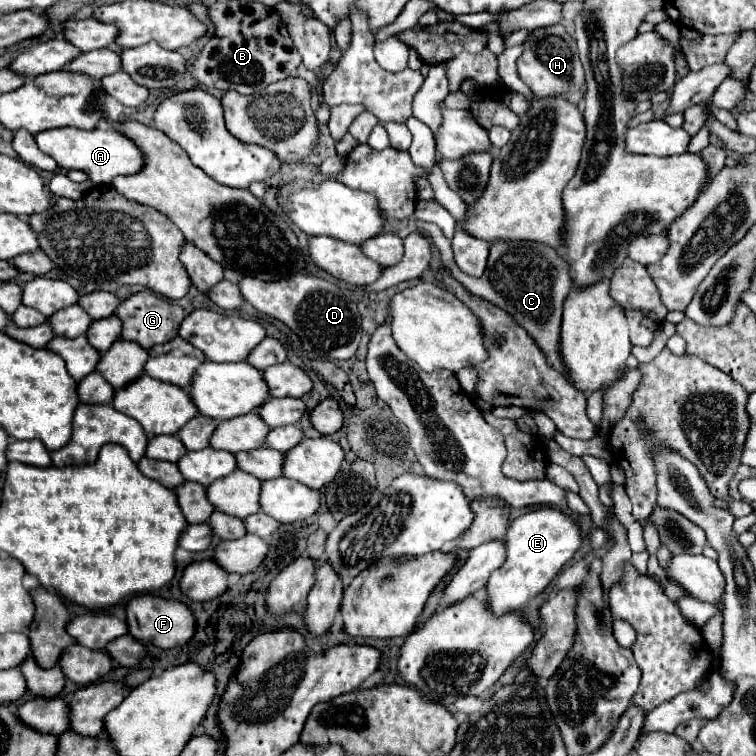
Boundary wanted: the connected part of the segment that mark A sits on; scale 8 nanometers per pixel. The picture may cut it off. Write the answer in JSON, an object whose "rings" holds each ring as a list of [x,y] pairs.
{"rings":[[[55,128],[35,134],[35,144],[43,154],[51,156],[61,168],[65,170],[75,168],[85,172],[93,184],[111,184],[115,176],[135,174],[143,166],[143,158],[141,158],[143,154],[139,152],[139,148],[135,148],[131,140],[125,140],[125,136],[119,134],[117,130]]]}

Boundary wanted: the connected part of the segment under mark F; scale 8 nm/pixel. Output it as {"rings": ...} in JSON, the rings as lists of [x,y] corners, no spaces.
{"rings":[[[139,594],[127,604],[127,624],[129,634],[141,640],[143,644],[153,644],[157,648],[175,648],[187,644],[195,634],[195,616],[187,604],[179,600],[165,600],[161,596]]]}

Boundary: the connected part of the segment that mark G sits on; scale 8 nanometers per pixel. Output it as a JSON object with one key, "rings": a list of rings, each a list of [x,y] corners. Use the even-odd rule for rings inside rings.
{"rings":[[[145,290],[145,292],[139,292],[127,300],[121,302],[121,306],[115,310],[115,316],[119,316],[123,320],[123,332],[121,332],[121,338],[123,340],[133,340],[137,344],[141,344],[143,348],[151,348],[155,344],[165,344],[169,340],[173,340],[179,332],[179,326],[185,318],[185,312],[181,306],[177,304],[171,304],[167,302],[165,298]]]}

